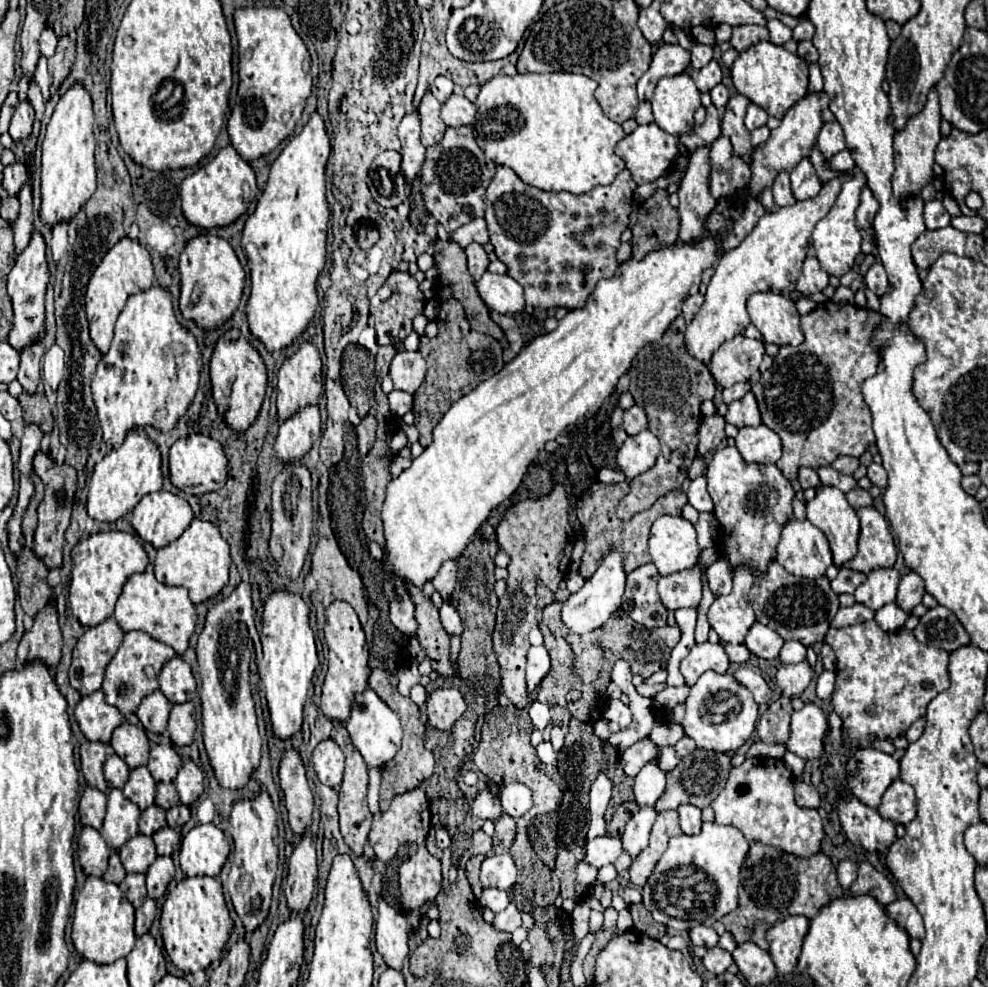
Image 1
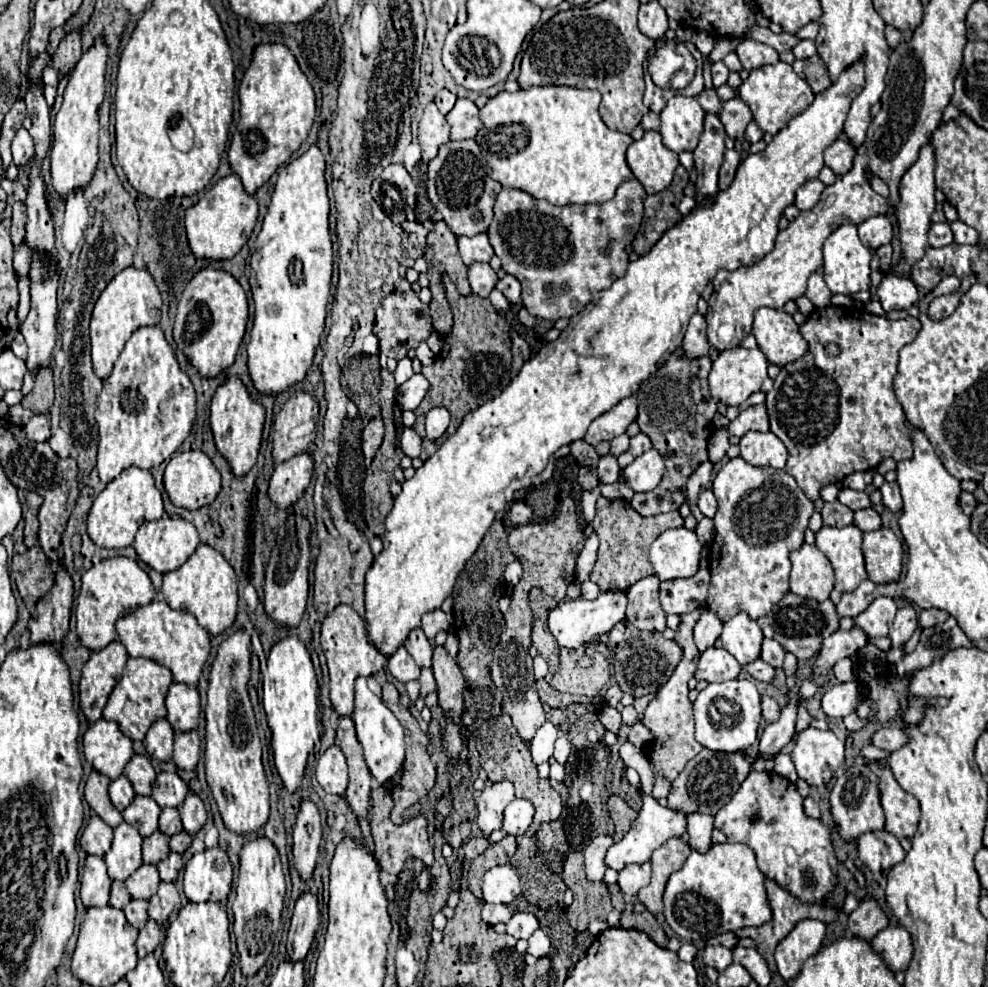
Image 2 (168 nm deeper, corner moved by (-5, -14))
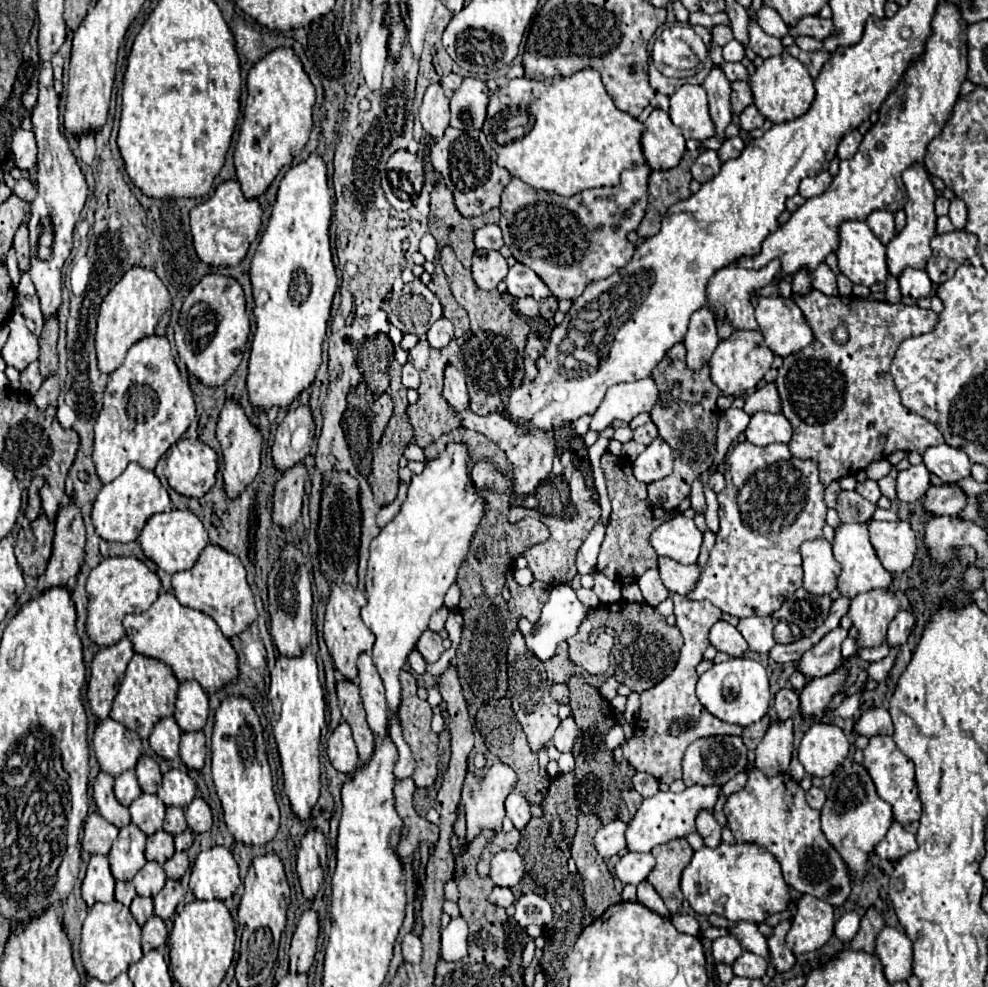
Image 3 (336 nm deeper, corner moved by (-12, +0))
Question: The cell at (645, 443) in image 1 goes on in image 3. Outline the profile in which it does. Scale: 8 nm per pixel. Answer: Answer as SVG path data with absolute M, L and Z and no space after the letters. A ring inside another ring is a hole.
M656 438L634 462L632 462L632 470L634 470L634 476L640 480L640 482L656 482L656 480L662 480L666 478L670 472L672 472L672 450L670 446L662 440L662 438Z

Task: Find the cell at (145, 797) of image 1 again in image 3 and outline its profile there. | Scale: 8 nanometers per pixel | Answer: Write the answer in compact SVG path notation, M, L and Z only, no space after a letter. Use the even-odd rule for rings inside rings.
M142 794L130 804L132 824L136 824L146 836L152 836L162 828L166 806L160 802L156 794Z

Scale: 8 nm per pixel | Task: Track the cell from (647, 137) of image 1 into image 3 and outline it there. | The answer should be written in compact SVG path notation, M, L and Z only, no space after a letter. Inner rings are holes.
M654 108L644 126L646 132L642 136L642 148L648 166L652 170L670 170L678 166L686 146L682 130L672 124L668 112Z

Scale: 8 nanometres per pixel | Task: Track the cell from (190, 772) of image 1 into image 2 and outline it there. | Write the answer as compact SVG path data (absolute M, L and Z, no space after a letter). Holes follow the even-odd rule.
M189 792L189 794L185 796L185 800L183 800L179 812L181 812L183 828L185 828L189 834L199 832L199 830L203 828L205 820L207 820L205 804L203 804L203 800L201 800L197 794L193 794L193 792Z

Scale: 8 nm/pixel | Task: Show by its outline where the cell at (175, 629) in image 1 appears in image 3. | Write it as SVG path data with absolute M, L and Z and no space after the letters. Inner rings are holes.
M162 592L146 612L128 614L124 628L136 654L164 662L178 682L196 680L206 694L216 694L220 688L238 682L238 654L230 640L210 616L182 606L174 594Z

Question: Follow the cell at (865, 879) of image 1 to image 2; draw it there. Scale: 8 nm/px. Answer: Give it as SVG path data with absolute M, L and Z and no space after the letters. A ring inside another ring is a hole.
M865 898L859 906L849 914L849 930L853 936L863 940L871 940L879 930L889 926L889 918L881 910L875 898Z

